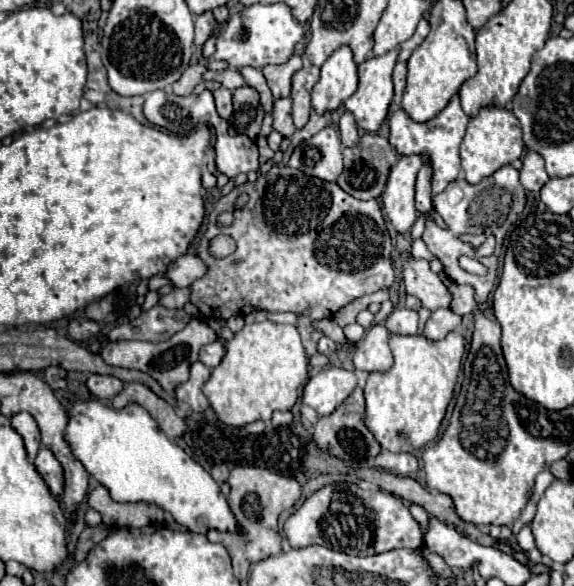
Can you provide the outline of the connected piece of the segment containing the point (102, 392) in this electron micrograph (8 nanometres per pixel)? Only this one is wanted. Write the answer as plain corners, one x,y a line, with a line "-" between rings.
90,374
86,380
86,386
100,400
110,400
122,390
122,382
118,378
102,376
102,374

